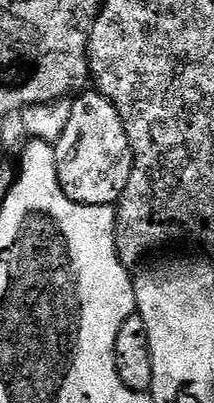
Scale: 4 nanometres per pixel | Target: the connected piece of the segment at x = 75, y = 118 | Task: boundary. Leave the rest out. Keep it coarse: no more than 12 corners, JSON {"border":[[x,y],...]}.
{"border":[[100,93],[54,146],[64,196],[114,206],[134,153]]}

